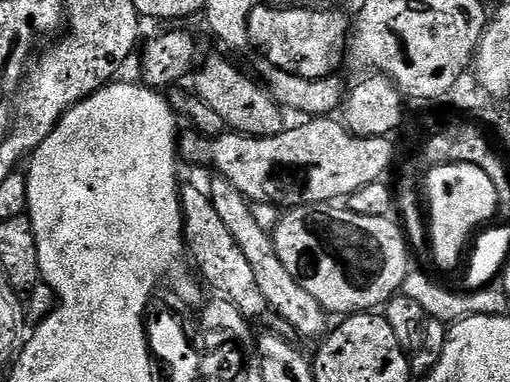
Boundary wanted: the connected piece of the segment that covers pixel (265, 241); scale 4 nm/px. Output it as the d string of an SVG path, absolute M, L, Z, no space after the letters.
M214 176L211 179L210 186L208 186L210 200L215 205L218 215L224 220L225 227L235 237L241 252L244 252L245 259L250 263L255 283L258 290L264 294L269 309L275 315L290 322L298 336L321 339L328 330L328 325L326 326L328 311L322 307L320 300L316 300L307 290L300 288L296 276L292 276L292 272L288 272L288 268L280 264L280 256L274 247L271 231L261 226L256 220L254 206L250 199L245 198L228 179L221 176Z

